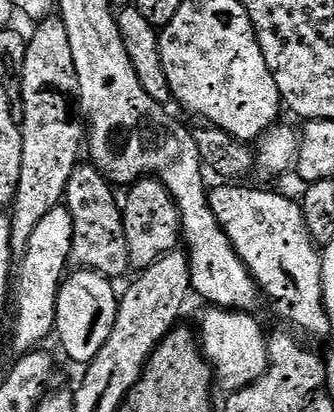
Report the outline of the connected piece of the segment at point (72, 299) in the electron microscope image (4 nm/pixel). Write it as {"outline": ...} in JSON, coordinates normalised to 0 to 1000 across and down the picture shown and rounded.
{"outline":[[[228,653],[195,675],[180,692],[174,731],[168,733],[168,801],[165,820],[180,820],[180,842],[237,886],[260,886],[281,867],[293,867],[293,847],[317,837],[329,820],[329,799],[341,799],[347,777],[347,740],[353,733],[353,706],[344,706],[338,680],[320,677],[311,667],[296,667],[290,658],[257,658]]]}

